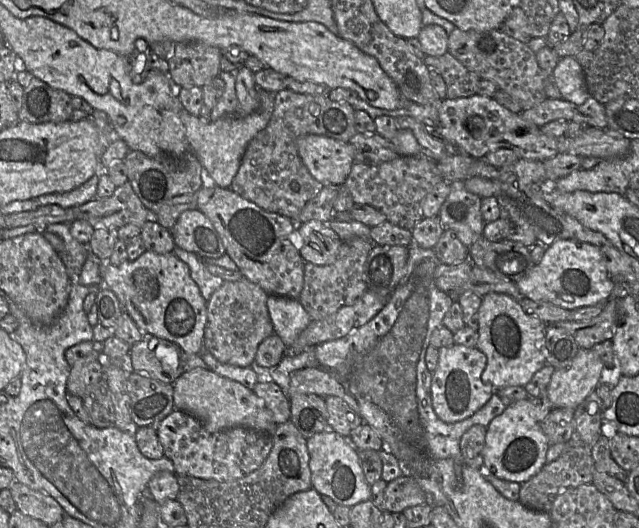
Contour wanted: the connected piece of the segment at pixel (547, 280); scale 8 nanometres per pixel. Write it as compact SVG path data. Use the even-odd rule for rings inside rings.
M561 239L552 243L530 273L516 283L524 297L547 301L568 310L605 301L614 289L600 249L575 239Z

